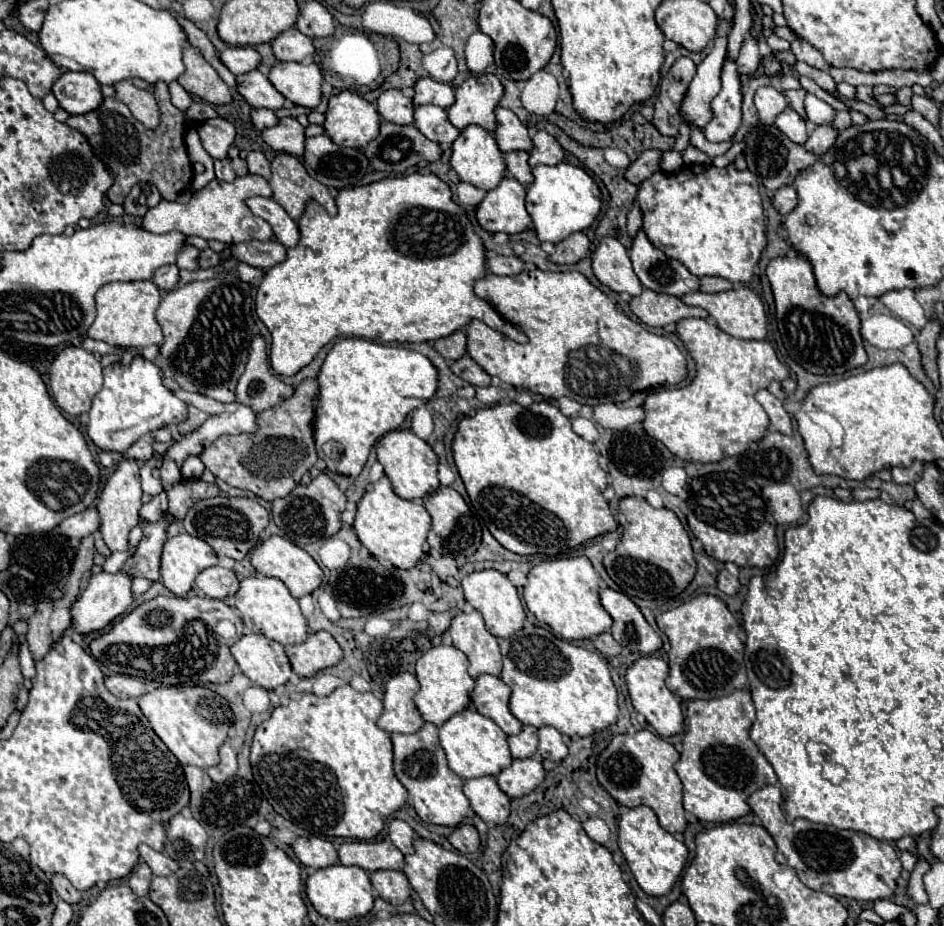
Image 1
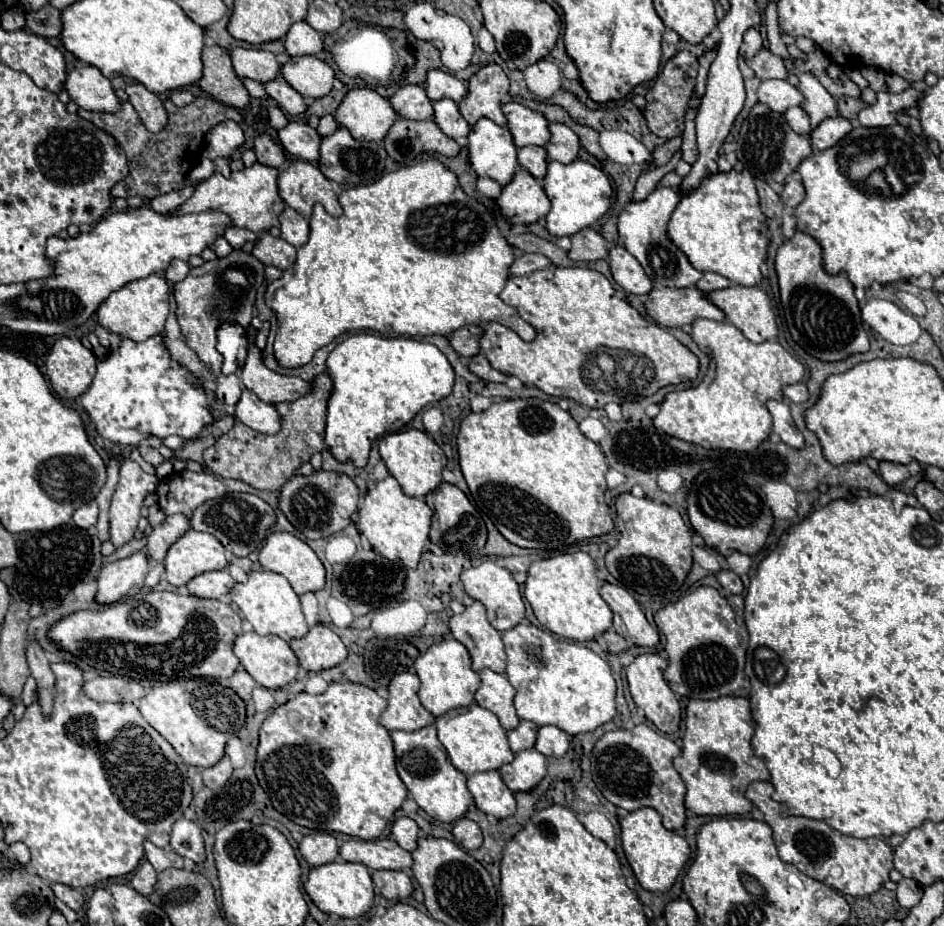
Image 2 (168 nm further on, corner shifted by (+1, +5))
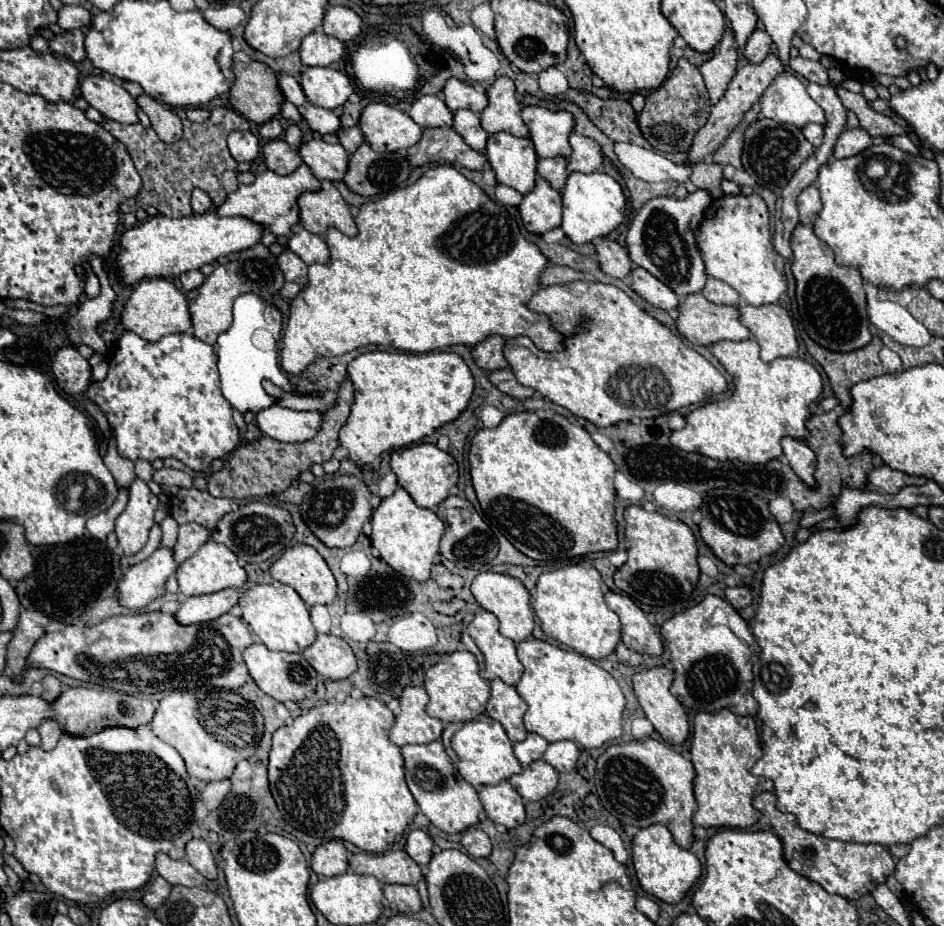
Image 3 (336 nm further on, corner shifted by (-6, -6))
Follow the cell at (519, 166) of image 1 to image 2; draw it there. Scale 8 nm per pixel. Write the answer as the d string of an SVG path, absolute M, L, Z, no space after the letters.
M528 145L518 149L518 161L520 165L530 171L536 179L542 179L546 175L546 167L548 167L548 159L546 159L546 149L538 147L538 145Z

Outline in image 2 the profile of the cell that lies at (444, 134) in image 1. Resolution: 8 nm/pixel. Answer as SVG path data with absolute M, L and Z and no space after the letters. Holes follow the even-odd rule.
M440 99L434 103L434 113L436 115L436 123L442 127L444 133L448 133L448 137L458 139L458 137L466 137L470 133L468 123L464 121L464 117L460 115L458 103L452 99ZM450 127L450 131L448 131Z

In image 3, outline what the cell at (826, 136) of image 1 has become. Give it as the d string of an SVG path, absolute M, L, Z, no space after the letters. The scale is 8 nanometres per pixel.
M847 128L837 138L833 156L835 158L849 158L849 156L855 156L857 152L869 148L871 144L873 144L873 140L871 140L867 130L863 130L863 128L853 128L853 130Z

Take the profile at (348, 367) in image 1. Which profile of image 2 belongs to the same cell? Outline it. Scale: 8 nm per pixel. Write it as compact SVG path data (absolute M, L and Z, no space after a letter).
M356 333L334 347L334 351L328 355L326 365L334 383L328 401L326 445L338 461L352 463L354 467L366 465L374 439L400 431L416 417L420 409L448 397L454 387L454 369L446 355L436 345L410 337L384 339L380 335Z

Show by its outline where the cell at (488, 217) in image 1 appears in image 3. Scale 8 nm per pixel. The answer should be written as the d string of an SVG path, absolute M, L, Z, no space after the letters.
M537 176L535 188L519 204L523 226L533 234L545 234L561 224L561 194Z

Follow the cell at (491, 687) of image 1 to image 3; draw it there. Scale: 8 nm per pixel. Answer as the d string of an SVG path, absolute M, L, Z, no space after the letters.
M499 678L491 682L491 698L487 702L487 714L501 722L511 742L525 740L527 732L523 726L523 716L527 712L527 704L521 700L517 690Z

